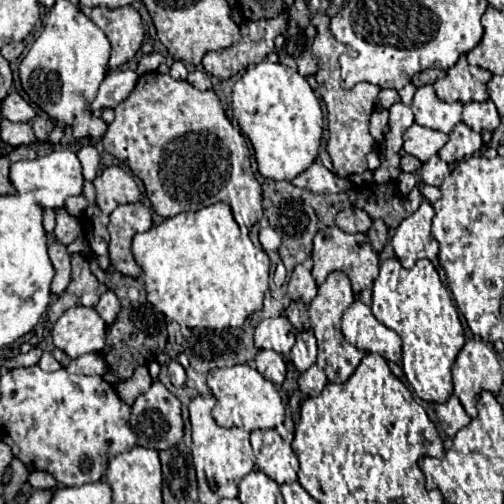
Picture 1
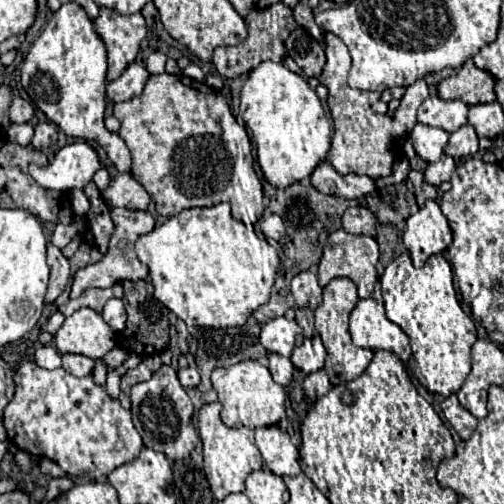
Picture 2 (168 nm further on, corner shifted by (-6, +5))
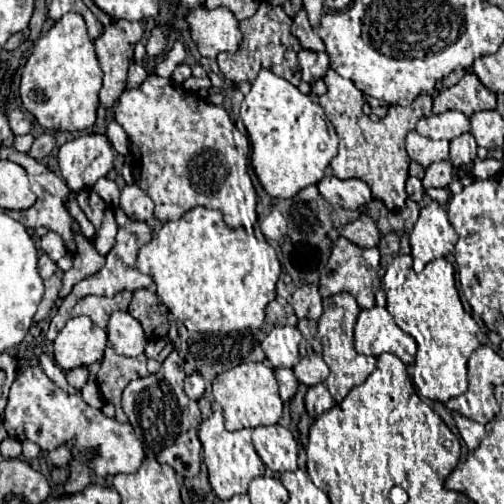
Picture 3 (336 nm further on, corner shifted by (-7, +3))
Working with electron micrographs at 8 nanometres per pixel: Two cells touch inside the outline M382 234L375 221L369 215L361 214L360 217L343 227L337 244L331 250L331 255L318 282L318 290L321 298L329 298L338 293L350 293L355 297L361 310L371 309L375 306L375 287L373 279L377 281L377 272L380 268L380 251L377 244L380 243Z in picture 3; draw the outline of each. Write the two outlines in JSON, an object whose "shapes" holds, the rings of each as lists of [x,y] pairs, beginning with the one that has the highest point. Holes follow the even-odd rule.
{"shapes":[[[[361,214],[355,221],[345,225],[341,231],[341,236],[354,243],[354,245],[363,248],[377,247],[382,238],[375,221],[366,214]]],[[[339,236],[337,244],[331,250],[331,255],[318,282],[318,290],[321,298],[329,298],[338,293],[350,293],[355,297],[361,310],[371,309],[375,306],[375,287],[373,279],[377,281],[377,272],[380,268],[380,251],[379,248],[363,248],[354,245],[343,236]]]]}

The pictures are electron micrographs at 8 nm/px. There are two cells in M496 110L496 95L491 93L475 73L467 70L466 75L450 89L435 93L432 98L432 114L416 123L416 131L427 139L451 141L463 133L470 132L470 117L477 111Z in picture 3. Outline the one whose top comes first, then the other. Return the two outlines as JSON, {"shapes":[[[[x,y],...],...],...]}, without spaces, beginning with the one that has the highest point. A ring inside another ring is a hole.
{"shapes":[[[[467,70],[459,83],[435,93],[432,98],[432,114],[451,110],[461,111],[467,118],[477,111],[496,110],[496,95],[479,81],[475,73]]],[[[446,111],[444,113],[423,117],[416,123],[416,131],[427,139],[451,141],[463,133],[470,132],[470,118],[461,111]]]]}

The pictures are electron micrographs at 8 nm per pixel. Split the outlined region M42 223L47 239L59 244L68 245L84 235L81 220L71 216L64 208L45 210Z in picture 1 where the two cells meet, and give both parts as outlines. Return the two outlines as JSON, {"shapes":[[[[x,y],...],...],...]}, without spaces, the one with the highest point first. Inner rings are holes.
{"shapes":[[[[64,208],[55,209],[55,214],[56,224],[53,237],[59,244],[68,245],[84,235],[80,219],[71,216]]],[[[48,209],[44,211],[42,223],[43,223],[44,231],[46,231],[47,234],[47,239],[49,241],[54,240],[53,233],[56,224],[55,209]]]]}

